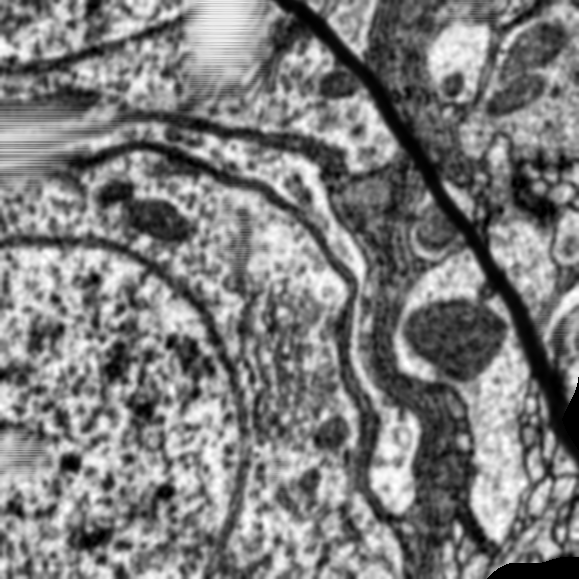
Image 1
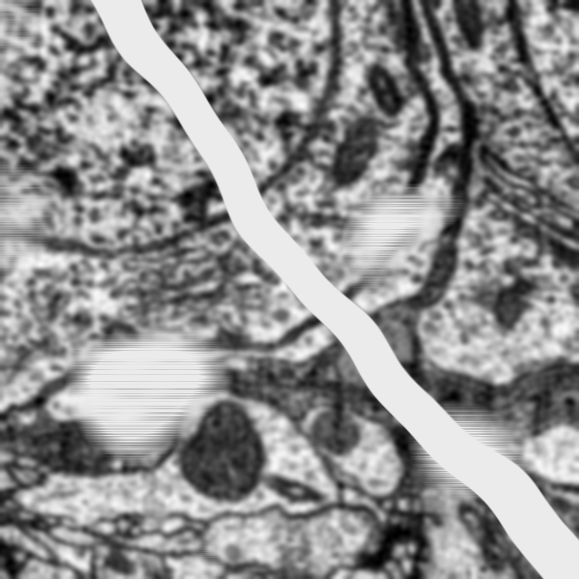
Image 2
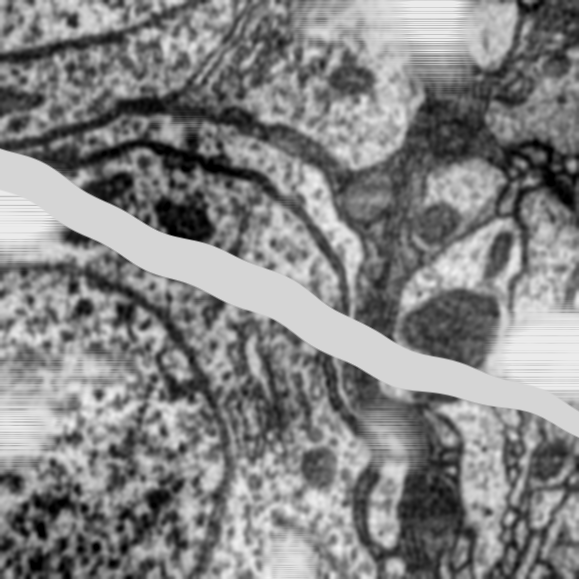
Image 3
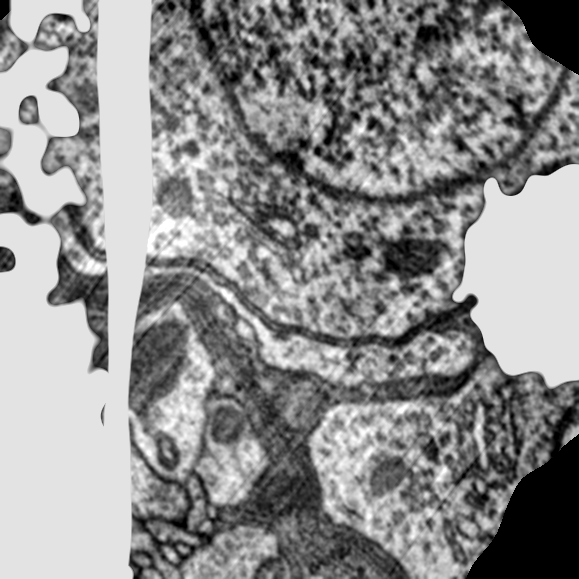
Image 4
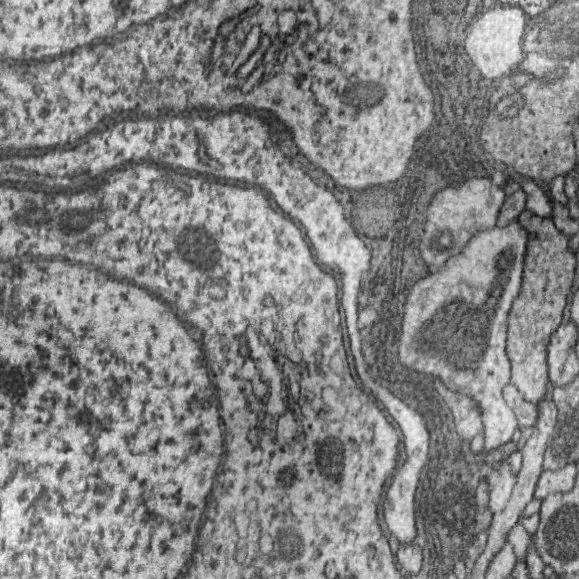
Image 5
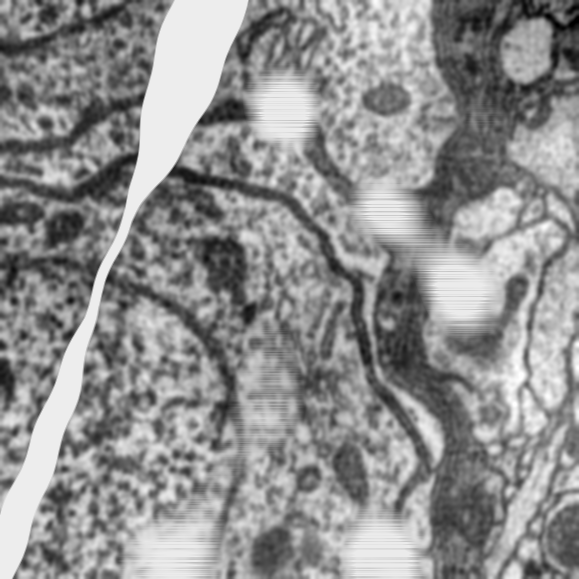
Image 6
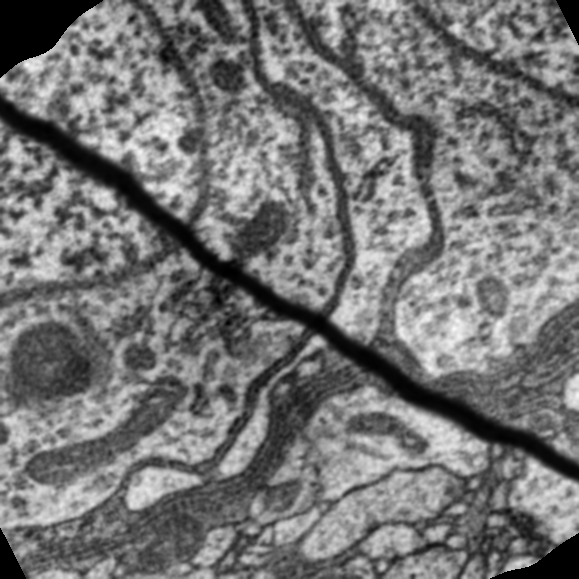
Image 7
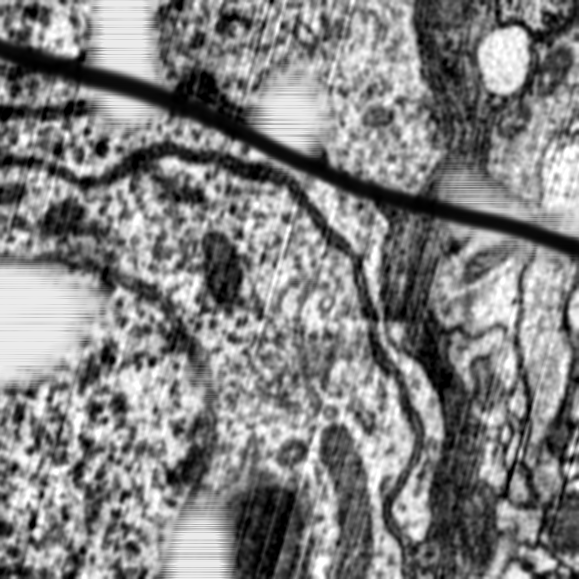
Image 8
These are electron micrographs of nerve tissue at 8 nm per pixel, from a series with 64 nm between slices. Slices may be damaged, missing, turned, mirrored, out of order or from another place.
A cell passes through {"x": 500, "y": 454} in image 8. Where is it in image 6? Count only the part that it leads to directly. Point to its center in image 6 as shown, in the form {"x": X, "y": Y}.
{"x": 495, "y": 487}

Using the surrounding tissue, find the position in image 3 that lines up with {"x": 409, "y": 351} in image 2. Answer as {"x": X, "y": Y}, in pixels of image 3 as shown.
{"x": 374, "y": 176}

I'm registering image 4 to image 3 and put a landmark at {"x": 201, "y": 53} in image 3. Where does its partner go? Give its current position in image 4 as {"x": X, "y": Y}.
{"x": 520, "y": 396}

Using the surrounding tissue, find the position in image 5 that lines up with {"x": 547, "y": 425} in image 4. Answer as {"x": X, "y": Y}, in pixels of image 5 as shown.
{"x": 196, "y": 20}

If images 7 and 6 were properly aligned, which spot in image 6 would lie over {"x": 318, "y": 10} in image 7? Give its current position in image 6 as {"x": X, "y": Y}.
{"x": 36, "y": 118}

